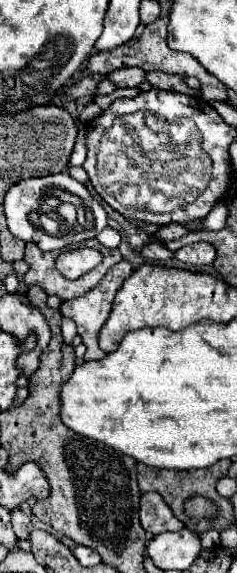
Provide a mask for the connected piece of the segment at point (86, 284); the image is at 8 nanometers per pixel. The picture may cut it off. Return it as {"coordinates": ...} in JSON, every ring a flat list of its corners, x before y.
{"coordinates":[[88,240,86,246,94,246,102,256,102,264,98,268,94,268,92,272,80,276,78,280,68,280,62,274,58,274,58,270,54,268,54,260,56,260,56,252,42,252,34,242,26,244,26,254,24,260,30,264,30,270,22,276,24,286,42,286,42,290,46,290,46,294,54,294,60,300,70,300,70,298,78,298,84,296,88,290,92,290,100,278,106,274,106,270,122,260,122,254,118,248,106,248,102,246,98,240]]}

